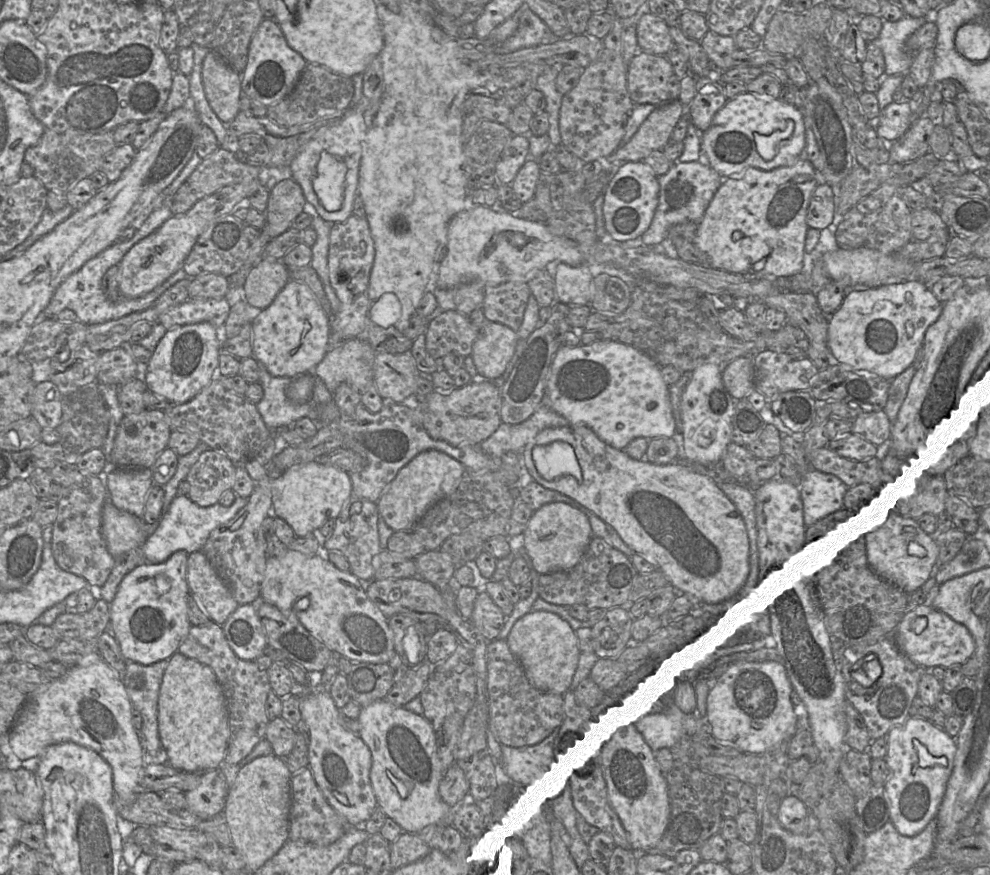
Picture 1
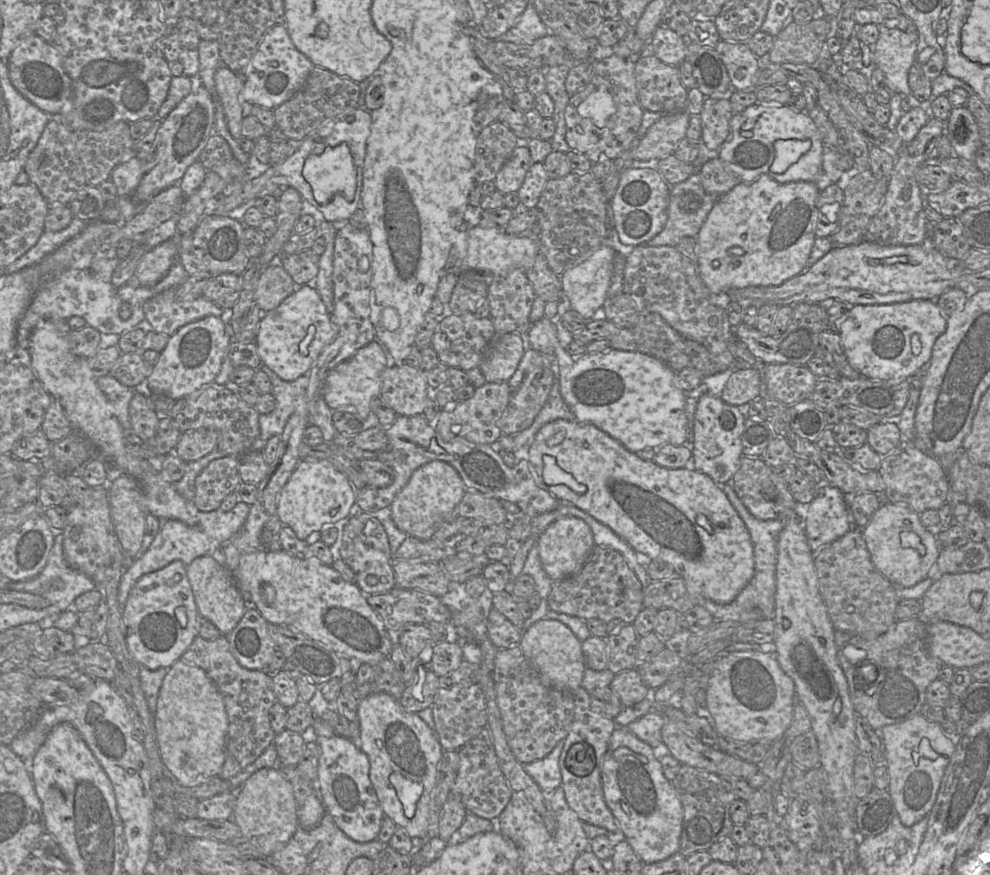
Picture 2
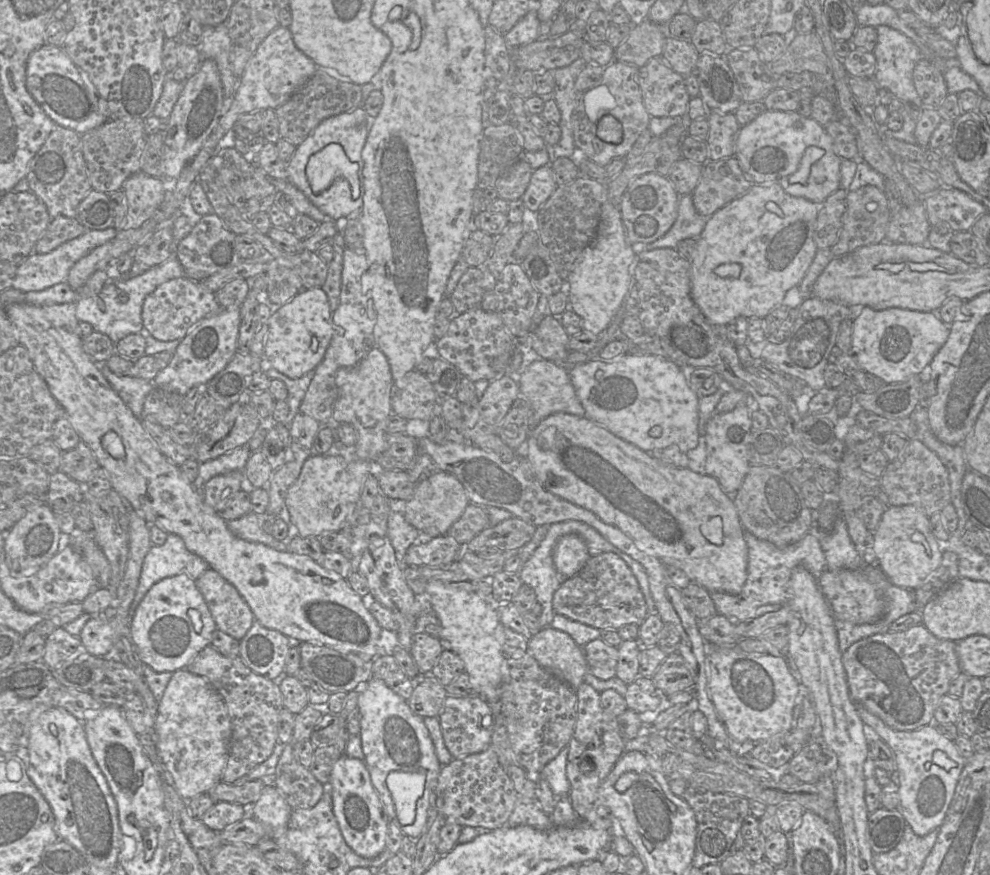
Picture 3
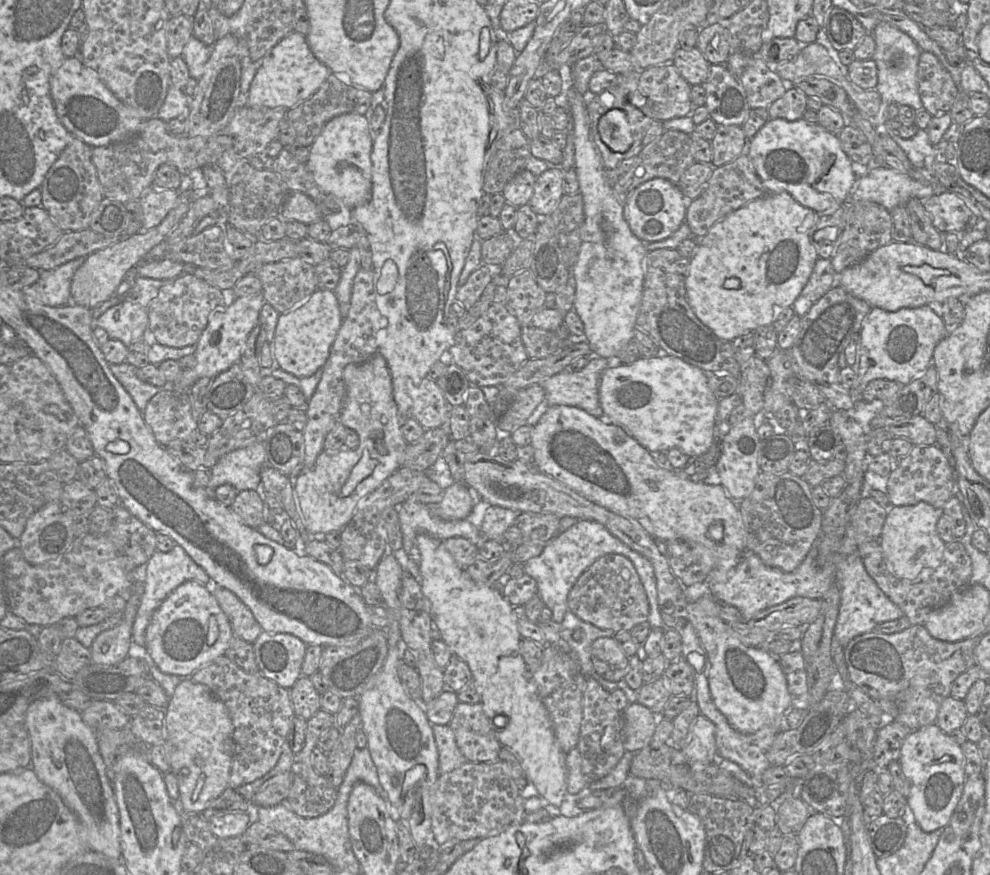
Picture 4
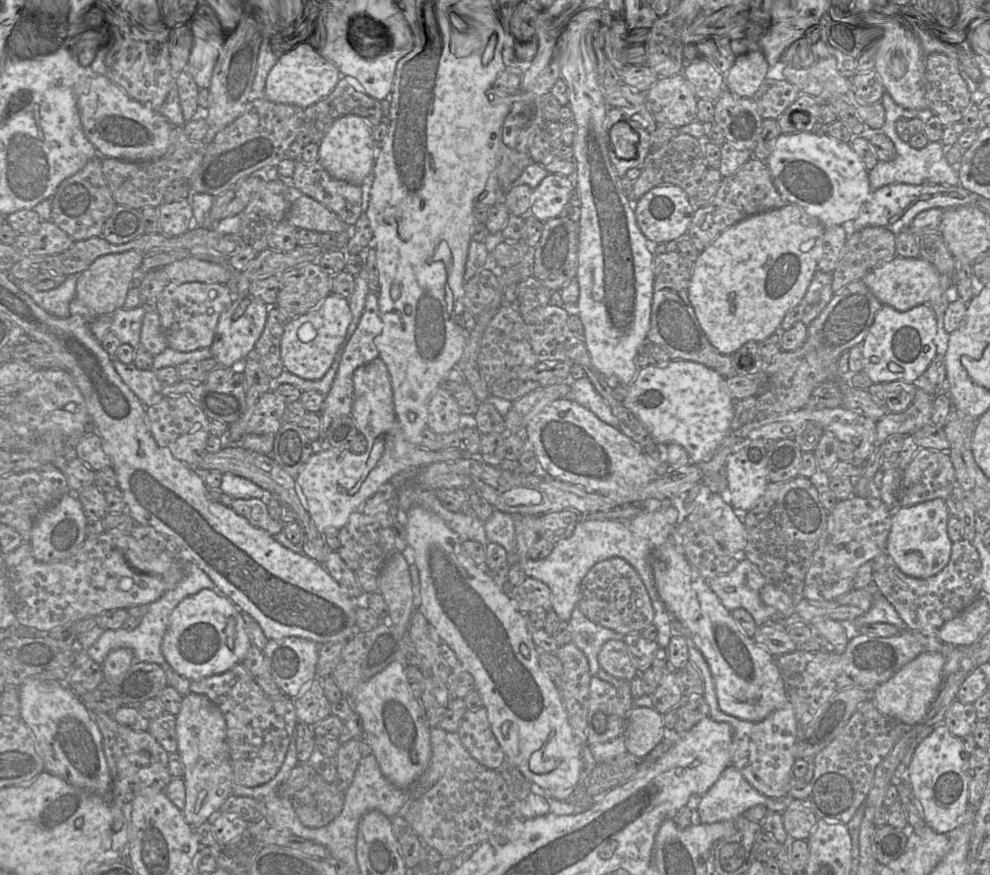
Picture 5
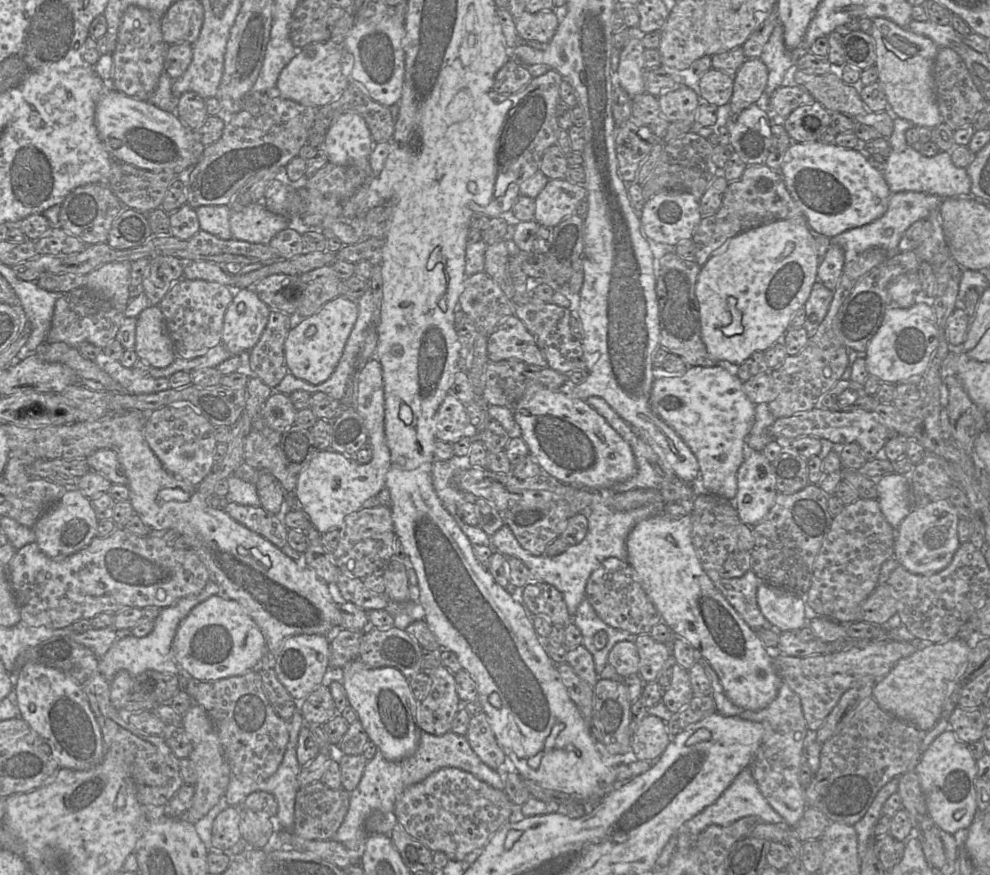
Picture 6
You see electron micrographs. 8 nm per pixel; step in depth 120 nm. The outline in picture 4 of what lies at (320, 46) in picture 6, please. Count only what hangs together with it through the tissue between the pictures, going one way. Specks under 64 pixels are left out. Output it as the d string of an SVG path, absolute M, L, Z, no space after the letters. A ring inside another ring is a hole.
M296 31L281 39L260 61L245 106L290 109L310 98L331 70L311 52L306 37Z

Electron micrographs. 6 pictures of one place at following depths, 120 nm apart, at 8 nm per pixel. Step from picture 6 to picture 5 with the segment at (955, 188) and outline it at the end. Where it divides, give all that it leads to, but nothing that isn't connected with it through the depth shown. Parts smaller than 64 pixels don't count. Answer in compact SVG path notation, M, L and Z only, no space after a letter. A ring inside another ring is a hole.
M885 91L881 99L885 109L885 123L881 132L887 135L894 143L896 156L890 161L879 161L874 168L868 171L869 180L872 190L878 189L892 183L905 184L945 184L951 186L960 185L958 167L950 165L946 159L946 146L941 141L929 143L921 149L912 147L899 136L896 130L896 122L900 118L914 118L918 116L919 111L909 110L898 105L891 95Z

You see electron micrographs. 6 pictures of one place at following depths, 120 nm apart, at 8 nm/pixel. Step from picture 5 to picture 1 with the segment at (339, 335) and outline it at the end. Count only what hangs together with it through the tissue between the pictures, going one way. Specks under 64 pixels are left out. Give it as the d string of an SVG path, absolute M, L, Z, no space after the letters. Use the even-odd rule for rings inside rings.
M290 279L267 308L252 320L253 357L262 362L272 376L294 379L299 375L314 372L331 347L331 321L310 288Z

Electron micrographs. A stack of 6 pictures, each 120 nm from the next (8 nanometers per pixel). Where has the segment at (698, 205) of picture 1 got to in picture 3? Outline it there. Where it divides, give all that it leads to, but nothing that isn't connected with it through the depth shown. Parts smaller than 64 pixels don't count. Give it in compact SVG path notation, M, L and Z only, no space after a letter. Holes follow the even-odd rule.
M692 194L680 195L678 216L669 231L652 243L633 243L632 248L636 254L657 248L677 249L680 241L686 238L697 239L702 233L707 219L695 209Z

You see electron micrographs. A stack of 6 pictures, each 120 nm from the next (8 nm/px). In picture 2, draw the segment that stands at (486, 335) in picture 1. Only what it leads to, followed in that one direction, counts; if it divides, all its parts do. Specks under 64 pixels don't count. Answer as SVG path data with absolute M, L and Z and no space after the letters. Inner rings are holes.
M498 334L479 365L488 383L507 382L514 375L527 348L526 335Z

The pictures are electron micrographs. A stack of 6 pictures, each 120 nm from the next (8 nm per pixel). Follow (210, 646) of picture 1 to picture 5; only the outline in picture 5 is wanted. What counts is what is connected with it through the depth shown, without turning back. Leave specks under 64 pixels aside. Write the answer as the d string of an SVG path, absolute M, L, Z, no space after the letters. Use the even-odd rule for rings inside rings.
M241 663L221 674L192 680L189 691L206 696L224 717L233 782L254 787L270 781L281 767L294 735L297 715L293 699L270 699Z

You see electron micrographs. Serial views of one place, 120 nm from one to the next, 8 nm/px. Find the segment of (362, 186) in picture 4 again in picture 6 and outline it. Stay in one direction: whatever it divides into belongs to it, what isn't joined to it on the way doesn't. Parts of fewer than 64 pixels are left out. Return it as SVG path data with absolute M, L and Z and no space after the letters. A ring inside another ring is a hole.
M344 112L328 128L322 148L330 163L345 166L368 161L373 145L365 119L357 113Z

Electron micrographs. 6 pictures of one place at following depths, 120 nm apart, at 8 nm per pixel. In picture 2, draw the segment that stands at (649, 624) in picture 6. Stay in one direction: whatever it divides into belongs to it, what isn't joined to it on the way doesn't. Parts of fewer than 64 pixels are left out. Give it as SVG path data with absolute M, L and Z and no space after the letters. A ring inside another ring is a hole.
M595 546L577 574L553 581L547 602L549 609L583 620L610 622L619 619L633 624L644 608L643 597L642 584L623 555L610 547Z

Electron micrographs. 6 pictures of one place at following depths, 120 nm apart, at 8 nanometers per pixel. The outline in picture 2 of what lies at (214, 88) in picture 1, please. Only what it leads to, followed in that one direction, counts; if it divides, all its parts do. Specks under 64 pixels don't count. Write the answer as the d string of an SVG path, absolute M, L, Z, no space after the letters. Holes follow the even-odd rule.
M221 65L214 75L214 82L228 130L231 136L238 141L242 137L241 122L246 115L246 104L242 100L243 76Z

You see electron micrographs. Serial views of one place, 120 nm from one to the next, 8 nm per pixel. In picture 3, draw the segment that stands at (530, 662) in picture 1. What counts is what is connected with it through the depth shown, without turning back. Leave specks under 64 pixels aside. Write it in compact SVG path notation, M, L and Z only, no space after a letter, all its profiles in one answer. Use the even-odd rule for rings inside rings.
M551 626L542 628L528 640L527 654L575 690L584 682L588 672L584 650L570 635Z

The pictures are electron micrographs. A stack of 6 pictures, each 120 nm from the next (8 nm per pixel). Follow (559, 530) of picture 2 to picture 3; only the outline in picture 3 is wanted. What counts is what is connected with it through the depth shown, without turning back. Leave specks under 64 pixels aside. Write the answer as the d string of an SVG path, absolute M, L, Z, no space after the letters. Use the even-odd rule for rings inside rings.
M577 534L562 536L553 550L555 568L567 579L577 575L589 558L586 542Z

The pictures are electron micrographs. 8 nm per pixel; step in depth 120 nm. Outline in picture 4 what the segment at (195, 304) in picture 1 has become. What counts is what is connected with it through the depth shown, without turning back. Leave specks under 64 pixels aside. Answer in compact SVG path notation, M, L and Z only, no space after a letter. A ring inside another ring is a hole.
M191 274L163 281L166 284L148 305L149 334L153 340L164 346L194 346L206 328L211 314L227 305L229 294Z

